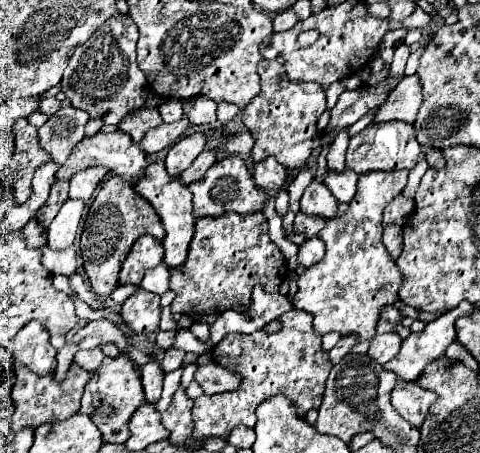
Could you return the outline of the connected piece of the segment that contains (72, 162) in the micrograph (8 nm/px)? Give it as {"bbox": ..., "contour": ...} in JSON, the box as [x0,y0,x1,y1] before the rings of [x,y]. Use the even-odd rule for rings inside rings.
{"bbox":[57,130,147,180],"contour":[[[117,130],[117,132],[109,132],[109,134],[95,134],[91,138],[85,138],[81,140],[71,156],[65,160],[65,164],[59,168],[57,172],[57,178],[71,178],[73,174],[77,174],[79,170],[85,170],[85,168],[91,168],[91,166],[105,166],[109,168],[113,174],[119,174],[127,180],[133,180],[133,178],[139,178],[145,170],[145,160],[147,160],[147,154],[139,148],[139,144],[133,142],[133,138],[129,138],[129,134]]]}

